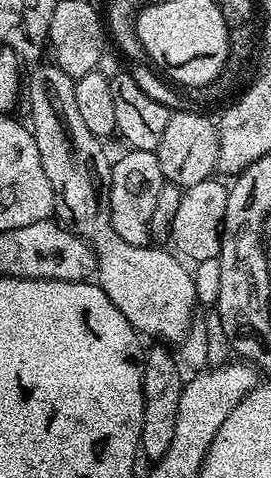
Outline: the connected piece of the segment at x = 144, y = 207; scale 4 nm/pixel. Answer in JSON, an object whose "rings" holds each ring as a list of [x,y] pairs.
{"rings":[[[130,148],[125,152],[127,154],[113,159],[110,168],[110,223],[120,240],[137,246],[149,246],[152,242],[152,212],[156,209],[156,199],[160,197],[160,188],[164,185],[160,160],[153,150]]]}

